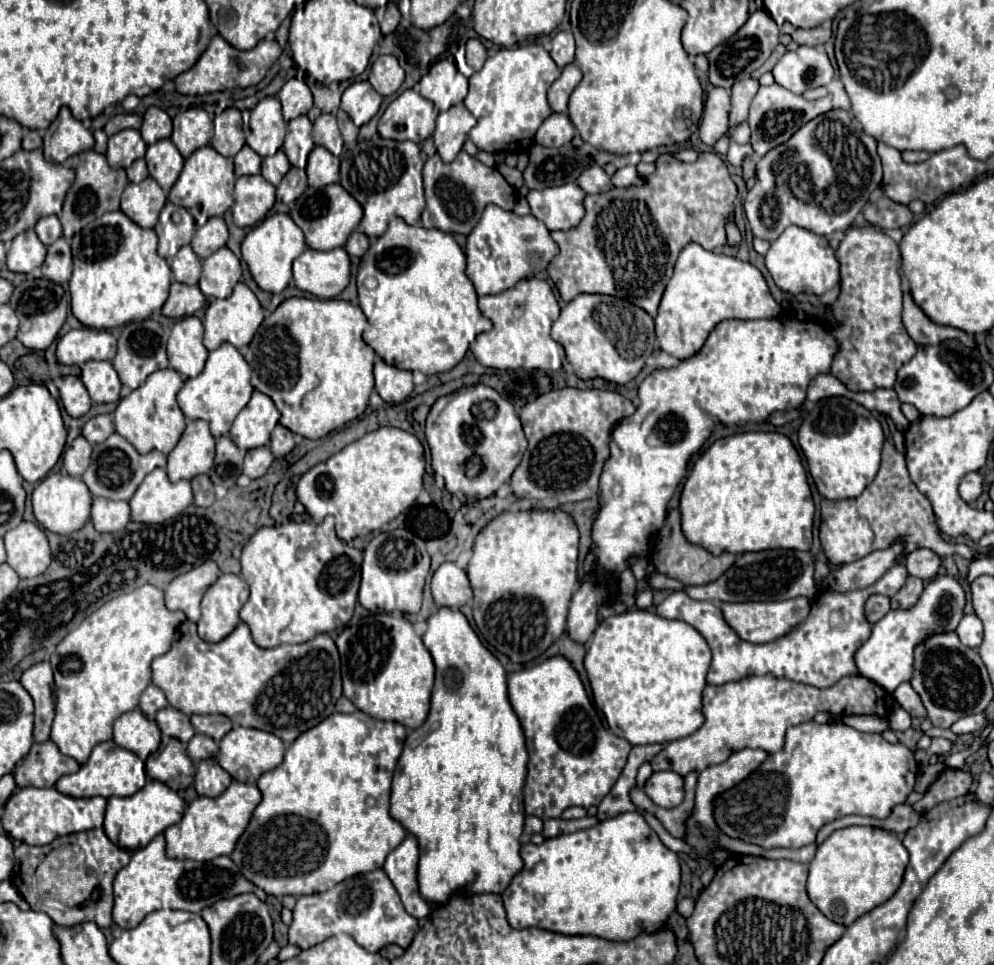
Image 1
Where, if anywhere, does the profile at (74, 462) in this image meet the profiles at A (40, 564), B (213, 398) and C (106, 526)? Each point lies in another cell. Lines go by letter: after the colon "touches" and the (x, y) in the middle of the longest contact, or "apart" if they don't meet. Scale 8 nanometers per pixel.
A: apart
B: apart
C: apart

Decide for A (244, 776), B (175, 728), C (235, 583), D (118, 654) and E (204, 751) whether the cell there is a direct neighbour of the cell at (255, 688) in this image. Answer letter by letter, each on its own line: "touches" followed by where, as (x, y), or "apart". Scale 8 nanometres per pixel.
A: touches (263, 730)
B: touches (179, 710)
C: touches (219, 640)
D: touches (165, 652)
E: apart

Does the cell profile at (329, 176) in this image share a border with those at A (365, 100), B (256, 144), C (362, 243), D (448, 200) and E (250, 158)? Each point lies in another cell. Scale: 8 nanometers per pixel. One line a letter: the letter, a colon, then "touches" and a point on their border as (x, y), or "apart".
A: apart
B: apart
C: apart
D: apart
E: apart

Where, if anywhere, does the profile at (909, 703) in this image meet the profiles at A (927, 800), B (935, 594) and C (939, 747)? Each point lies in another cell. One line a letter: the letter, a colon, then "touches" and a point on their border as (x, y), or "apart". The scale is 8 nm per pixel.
A: apart
B: touches (899, 684)
C: apart

